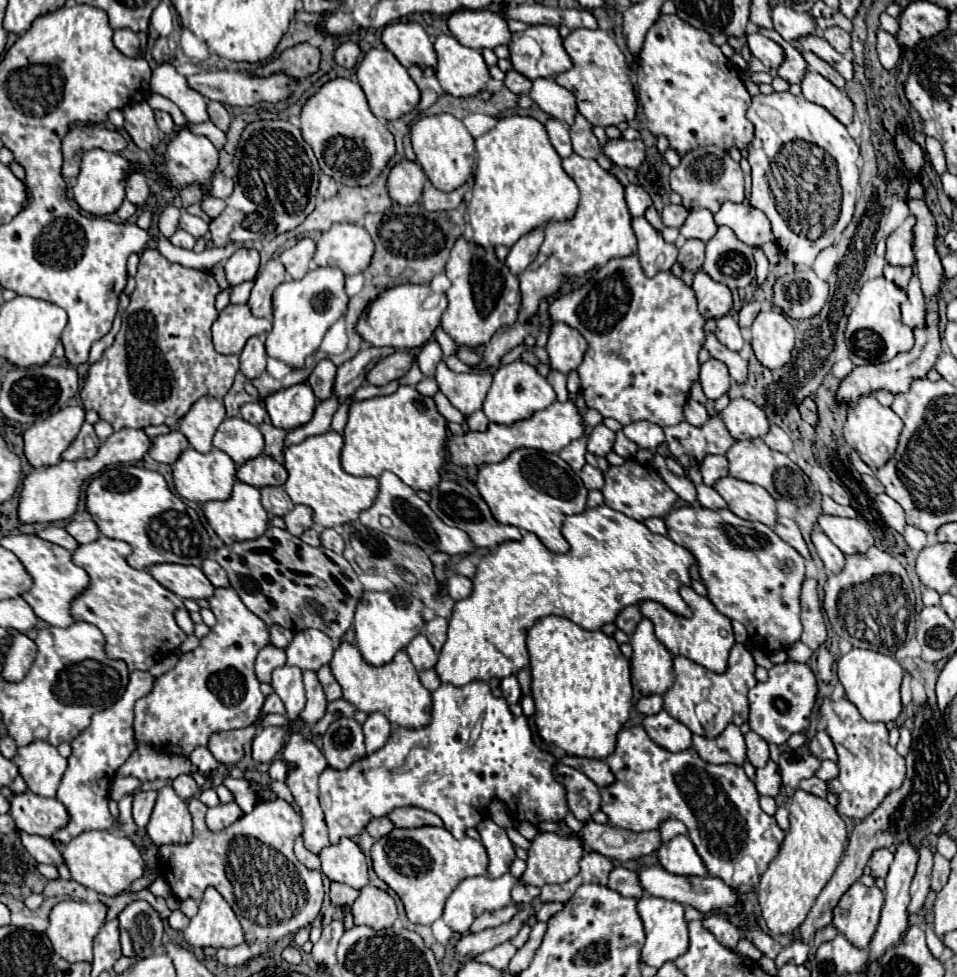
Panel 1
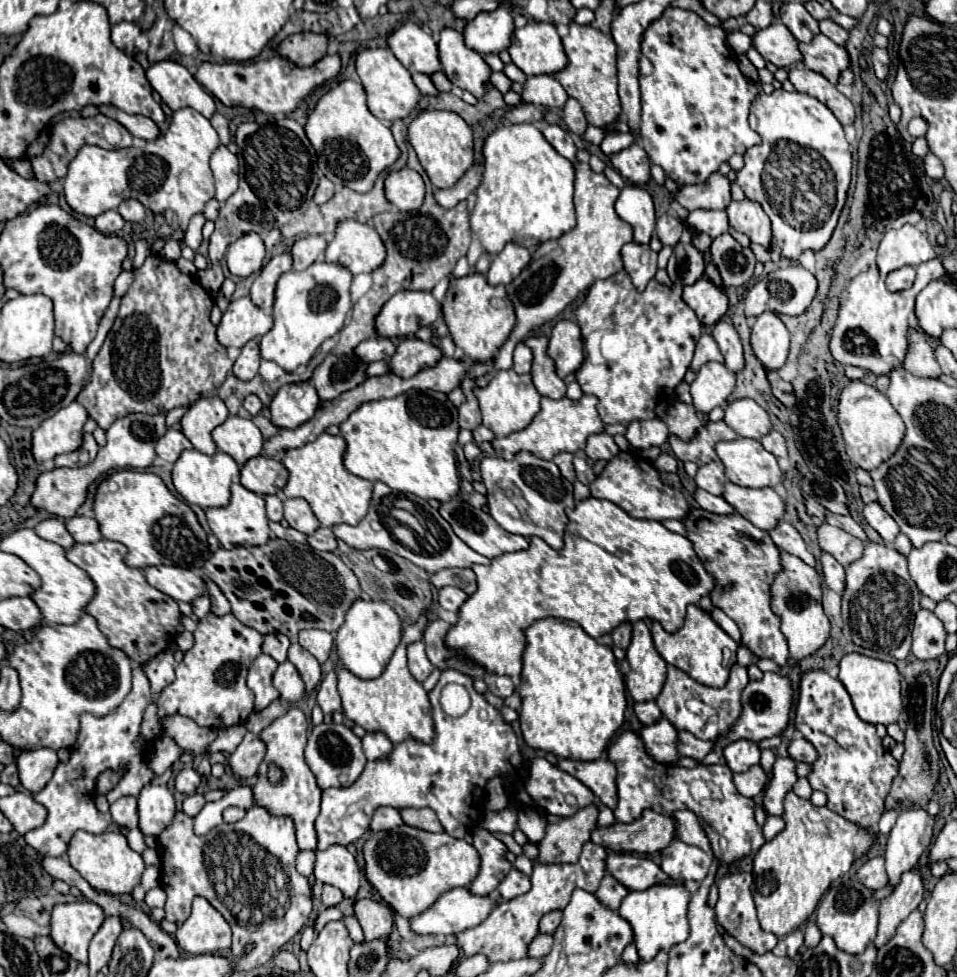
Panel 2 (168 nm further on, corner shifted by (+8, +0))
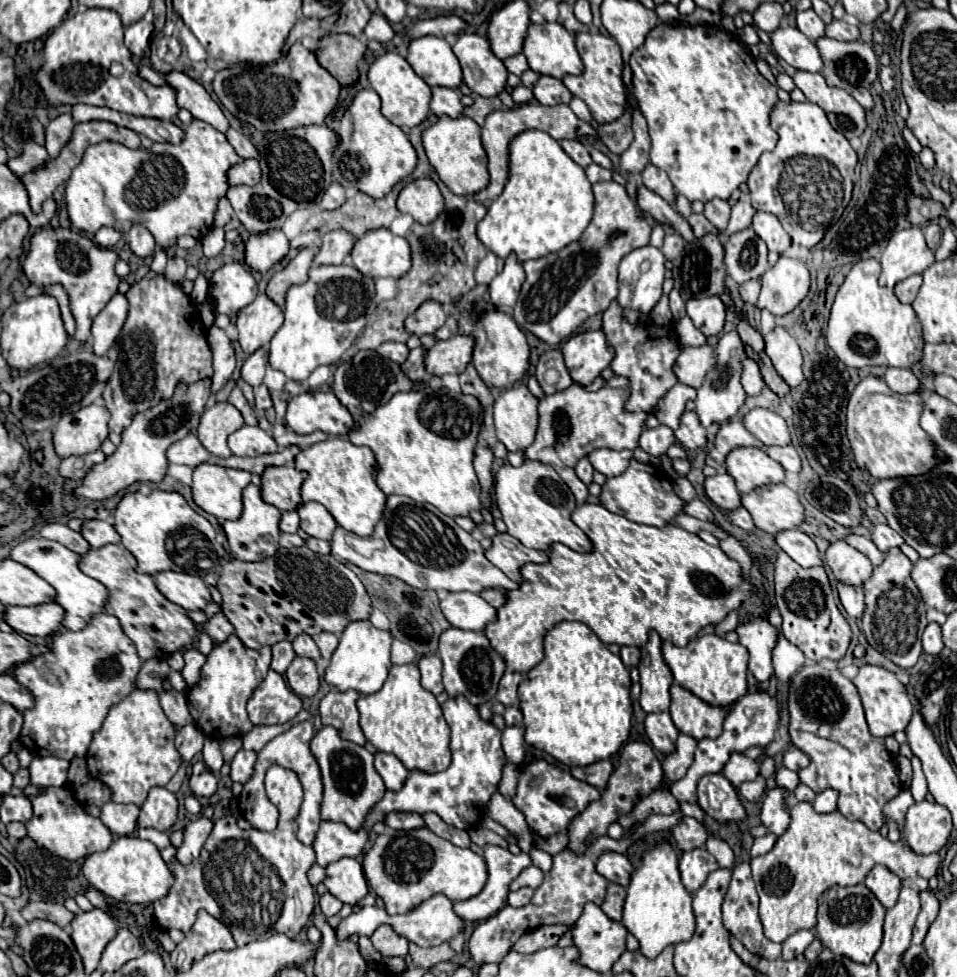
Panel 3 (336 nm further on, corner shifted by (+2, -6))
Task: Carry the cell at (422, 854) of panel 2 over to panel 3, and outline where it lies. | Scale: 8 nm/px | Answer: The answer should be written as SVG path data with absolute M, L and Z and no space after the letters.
M428 827L378 835L372 849L364 855L362 867L368 885L382 897L390 915L402 915L436 893L452 901L464 901L478 895L486 883L486 861L480 855L452 845Z

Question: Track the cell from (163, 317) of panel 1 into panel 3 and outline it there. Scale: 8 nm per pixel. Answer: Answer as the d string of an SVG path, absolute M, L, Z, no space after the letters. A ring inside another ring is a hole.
M148 273L128 289L126 299L130 311L120 337L108 351L116 367L104 391L104 401L110 411L108 427L114 433L122 433L136 413L172 397L178 383L194 383L212 375L212 353L206 331L196 321L196 309L180 285L168 281L164 275ZM134 377L142 377L144 381L140 379L138 383Z

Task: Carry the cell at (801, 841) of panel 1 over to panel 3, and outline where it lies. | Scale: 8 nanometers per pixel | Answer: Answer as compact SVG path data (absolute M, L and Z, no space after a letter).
M796 803L790 809L790 819L788 829L776 839L774 849L752 859L752 875L760 895L760 921L764 925L764 935L774 943L784 943L800 929L812 929L816 925L820 895L834 885L850 887L862 883L876 865L888 867L900 879L930 879L938 873L938 853L916 855L908 851L902 837L892 843L878 831L870 831L864 823L840 815L840 811L820 815L810 803Z

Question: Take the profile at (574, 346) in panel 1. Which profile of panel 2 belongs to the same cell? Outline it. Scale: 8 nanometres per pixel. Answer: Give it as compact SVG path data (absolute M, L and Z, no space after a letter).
M558 321L554 325L550 333L548 355L552 357L556 373L560 377L566 377L568 373L574 373L580 367L580 363L584 361L582 335L580 327L574 321Z

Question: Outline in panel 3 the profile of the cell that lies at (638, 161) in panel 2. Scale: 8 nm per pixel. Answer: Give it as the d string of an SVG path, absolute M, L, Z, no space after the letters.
M648 165L648 167L642 171L642 183L644 183L650 191L658 193L662 199L666 199L666 201L674 207L676 191L674 191L672 181L668 179L668 175L666 175L664 171L660 171L660 169L654 167L654 165Z

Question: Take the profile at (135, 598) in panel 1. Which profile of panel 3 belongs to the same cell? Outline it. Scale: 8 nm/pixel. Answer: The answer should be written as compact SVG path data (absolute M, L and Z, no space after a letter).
M104 545L100 549L90 549L82 557L80 569L88 577L92 577L108 587L110 599L106 603L106 611L120 619L124 633L132 639L142 661L148 661L154 657L168 657L170 653L174 653L178 649L186 649L194 643L198 629L192 623L192 619L188 617L188 613L182 607L170 603L156 589L150 575L140 575L136 571L136 559L126 547Z

